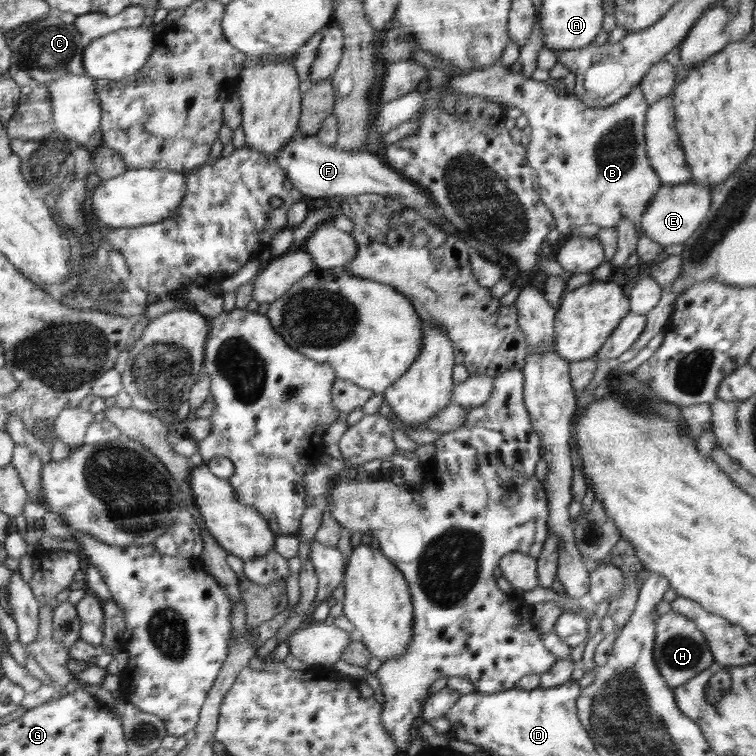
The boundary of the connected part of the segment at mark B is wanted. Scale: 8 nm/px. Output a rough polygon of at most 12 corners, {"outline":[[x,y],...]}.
{"outline":[[496,62],[448,89],[519,108],[555,229],[628,220],[663,182],[640,84],[608,107]]}

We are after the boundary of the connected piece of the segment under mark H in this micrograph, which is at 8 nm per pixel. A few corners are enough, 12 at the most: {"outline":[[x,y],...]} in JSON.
{"outline":[[656,621],[654,662],[675,689],[715,663],[696,623]]}

